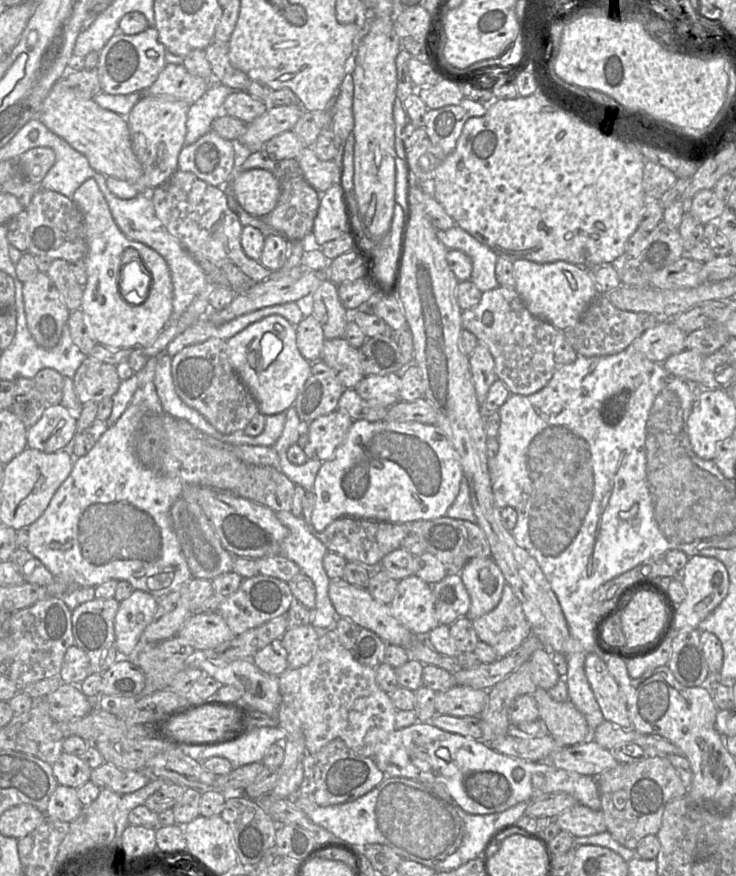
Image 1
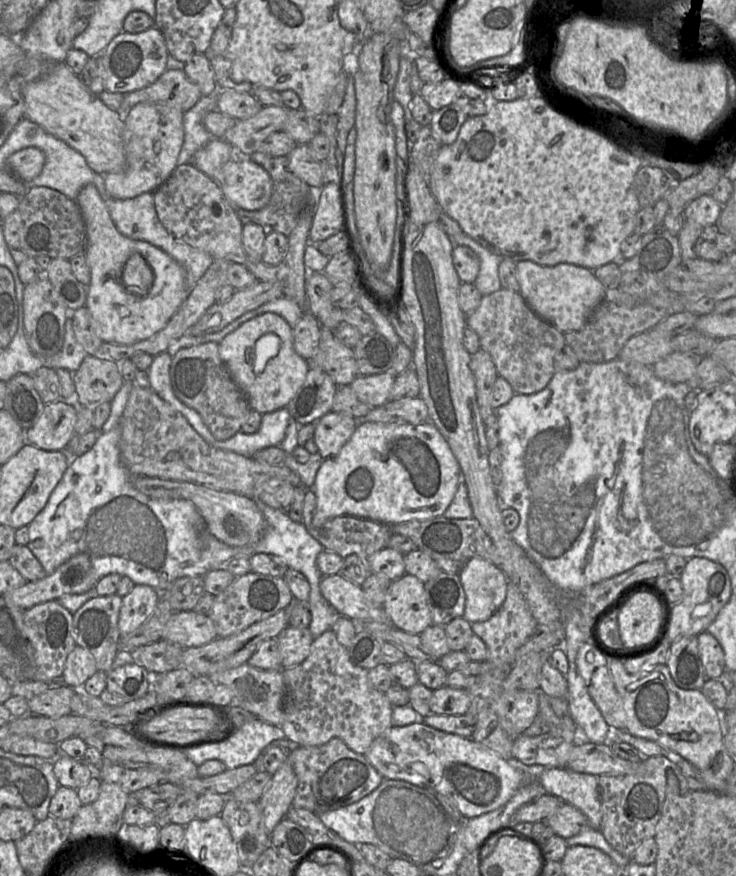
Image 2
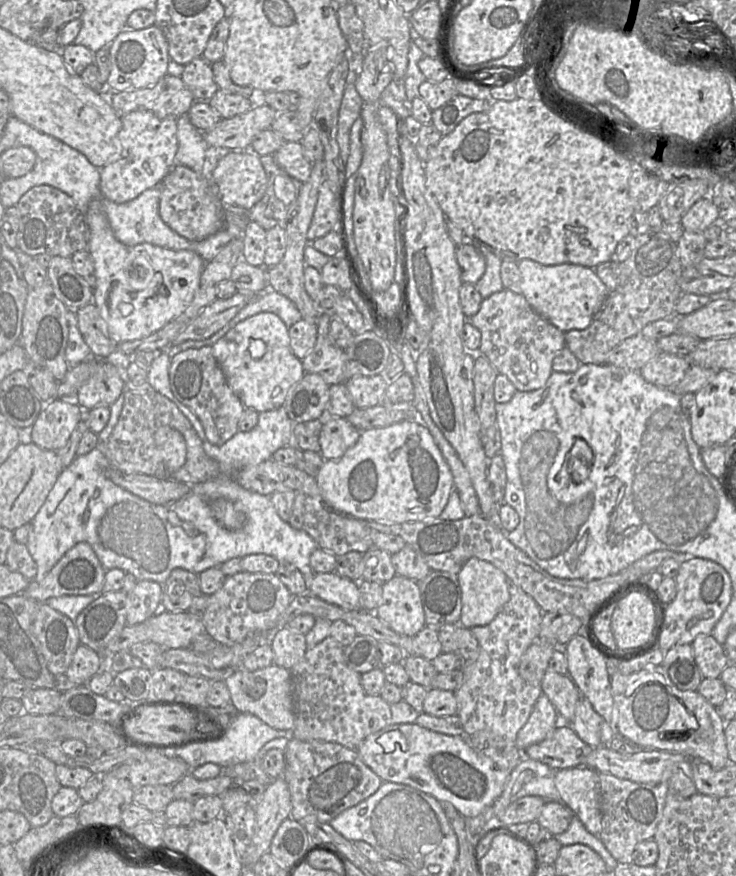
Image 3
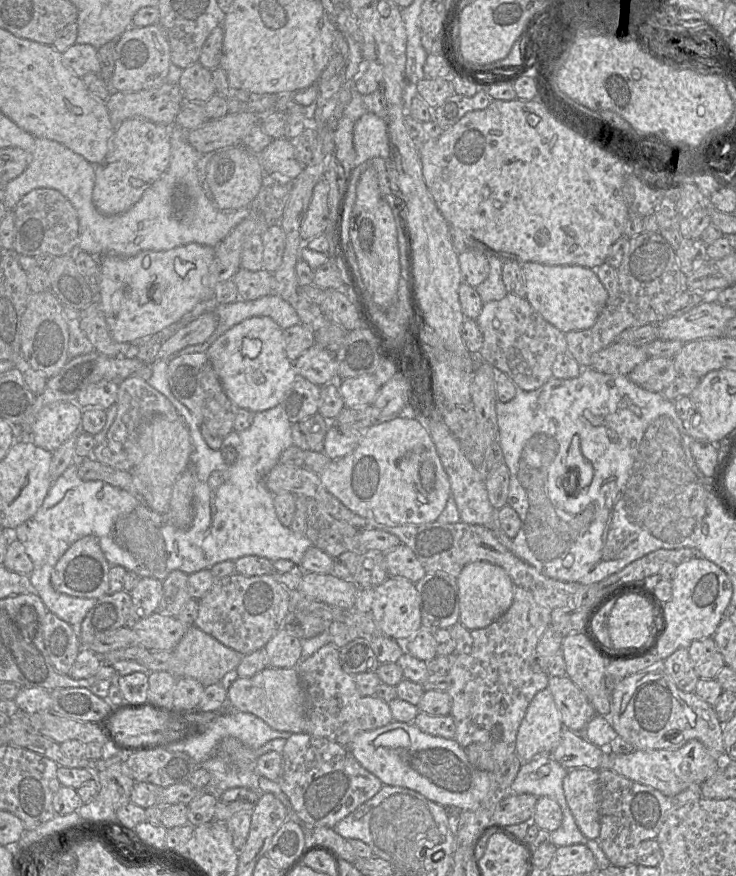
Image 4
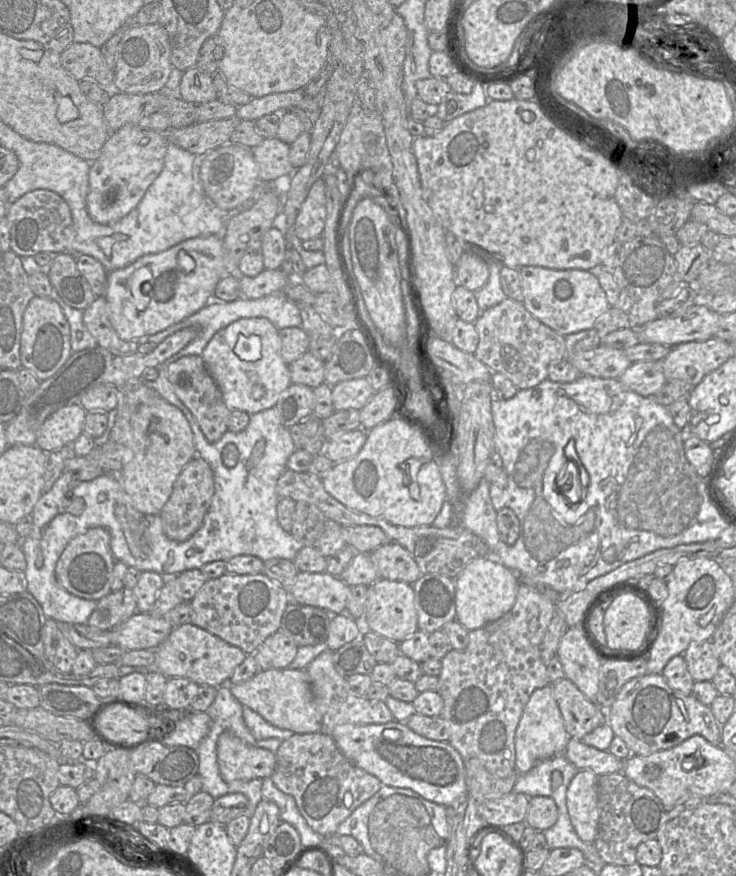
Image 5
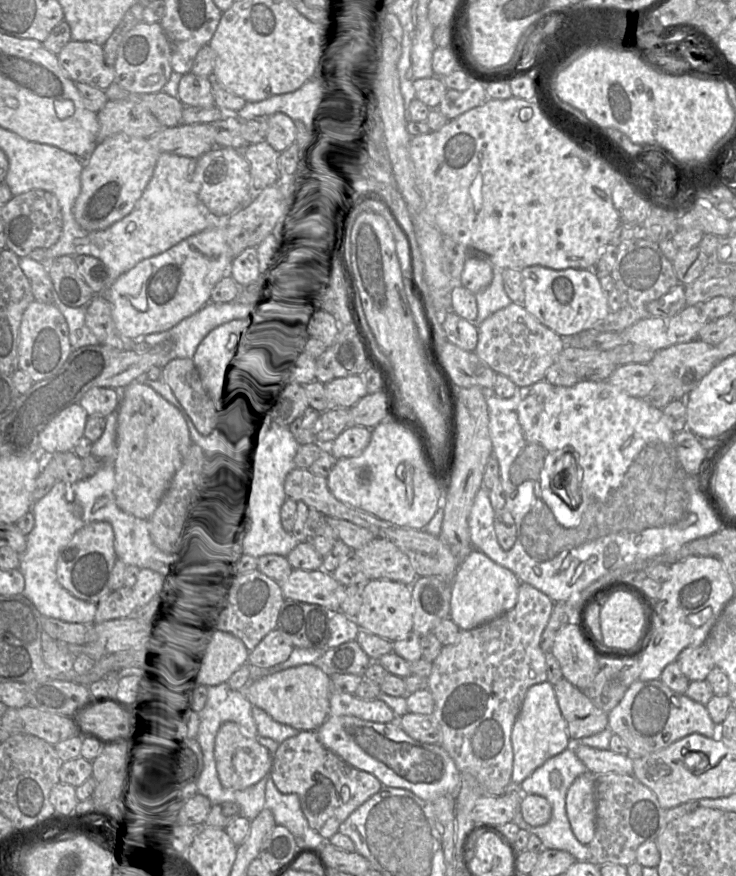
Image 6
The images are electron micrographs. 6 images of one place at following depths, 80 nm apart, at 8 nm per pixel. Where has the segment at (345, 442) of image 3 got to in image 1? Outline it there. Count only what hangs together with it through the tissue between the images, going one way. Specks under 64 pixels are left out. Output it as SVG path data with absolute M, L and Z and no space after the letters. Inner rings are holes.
M335 410L304 425L316 458L323 462L332 458L344 442L352 423L353 420L346 413Z

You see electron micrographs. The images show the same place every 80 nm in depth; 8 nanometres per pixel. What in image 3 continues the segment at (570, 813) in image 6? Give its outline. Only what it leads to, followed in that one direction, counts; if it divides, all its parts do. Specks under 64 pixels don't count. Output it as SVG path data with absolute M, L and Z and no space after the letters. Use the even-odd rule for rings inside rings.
M587 766L566 768L556 771L554 781L562 803L579 818L591 834L599 836L602 830L599 808L599 772Z

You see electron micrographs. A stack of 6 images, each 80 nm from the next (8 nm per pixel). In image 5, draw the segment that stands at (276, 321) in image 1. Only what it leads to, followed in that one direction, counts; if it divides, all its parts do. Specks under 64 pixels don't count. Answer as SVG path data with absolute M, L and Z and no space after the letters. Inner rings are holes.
M263 317L239 319L218 331L201 356L231 410L251 415L272 408L291 385L288 364L281 355L279 330Z

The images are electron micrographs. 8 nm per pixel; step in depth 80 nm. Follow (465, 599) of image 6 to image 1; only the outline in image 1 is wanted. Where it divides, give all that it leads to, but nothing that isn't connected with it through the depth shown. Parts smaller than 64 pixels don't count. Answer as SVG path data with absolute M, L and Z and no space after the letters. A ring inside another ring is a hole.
M491 557L472 558L464 565L460 576L470 596L470 608L465 617L473 621L498 605L506 581Z

